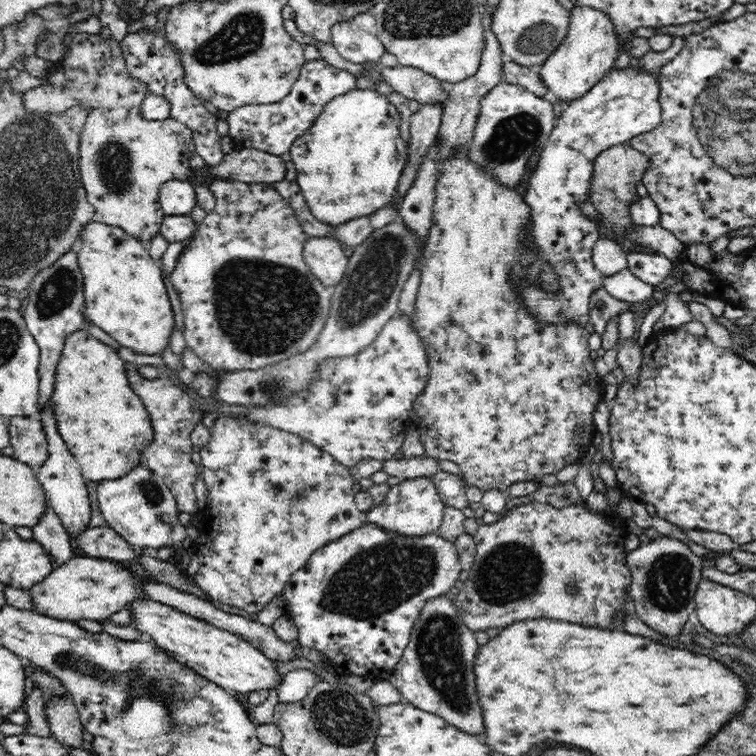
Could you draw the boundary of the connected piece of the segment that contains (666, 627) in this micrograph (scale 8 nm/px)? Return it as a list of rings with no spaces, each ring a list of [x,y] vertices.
[[[659,535],[649,543],[640,544],[635,550],[626,550],[624,559],[632,577],[630,592],[637,617],[664,636],[678,636],[688,622],[688,616],[695,611],[695,590],[699,581],[704,579],[702,558],[686,543]]]

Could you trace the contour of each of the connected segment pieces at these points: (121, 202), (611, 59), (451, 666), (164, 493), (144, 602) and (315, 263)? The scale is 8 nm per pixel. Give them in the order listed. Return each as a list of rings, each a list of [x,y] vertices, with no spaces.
[[[76,33],[74,35],[74,40],[72,40],[72,48],[70,48],[66,60],[60,64],[60,68],[58,68],[52,76],[47,74],[46,81],[42,85],[26,92],[26,100],[30,103],[28,109],[33,112],[66,112],[69,107],[72,107],[75,104],[72,100],[75,100],[80,105],[87,105],[90,108],[90,112],[85,120],[85,125],[83,126],[79,144],[79,171],[87,198],[90,204],[92,204],[92,207],[96,208],[96,212],[102,216],[101,222],[104,222],[104,224],[111,227],[120,227],[126,234],[132,234],[135,239],[140,240],[145,244],[148,244],[156,234],[159,234],[159,228],[165,218],[159,202],[159,191],[162,184],[165,184],[166,181],[189,181],[192,179],[193,174],[190,163],[188,162],[188,154],[190,152],[195,152],[193,133],[189,127],[182,124],[181,121],[174,120],[173,117],[167,117],[164,120],[150,120],[142,115],[141,104],[148,93],[149,88],[145,85],[144,81],[138,80],[137,77],[130,75],[127,64],[125,63],[125,57],[122,54],[121,43],[116,44],[116,40],[112,40],[112,38],[104,42],[102,38],[98,38],[97,34],[88,33]]]
[[[574,6],[569,14],[566,38],[535,70],[547,90],[562,102],[570,104],[584,96],[615,66],[619,42],[614,23],[606,14],[592,7]]]
[[[440,595],[426,602],[420,616],[414,621],[413,632],[406,645],[402,659],[392,669],[389,682],[399,691],[407,703],[414,705],[420,711],[426,711],[442,719],[448,726],[462,731],[464,735],[485,737],[485,715],[478,698],[477,680],[474,673],[474,658],[476,658],[478,642],[471,631],[459,618],[451,595]]]
[[[138,464],[122,479],[102,481],[97,487],[97,500],[107,526],[114,529],[128,544],[155,553],[171,544],[172,529],[177,524],[177,502],[162,478],[148,467]]]
[[[152,598],[138,600],[138,602],[134,602],[127,609],[133,618],[132,626],[136,627],[138,632],[147,634],[168,657],[172,657],[176,661],[181,661],[182,665],[189,666],[190,669],[201,674],[207,680],[214,682],[222,689],[228,688],[242,694],[250,694],[250,692],[258,691],[276,691],[283,683],[283,680],[285,680],[285,678],[282,678],[282,674],[279,672],[275,662],[266,657],[265,653],[260,652],[239,636],[226,632],[205,620],[190,616],[185,612],[172,608],[170,605],[156,602]]]
[[[310,237],[303,256],[314,276],[327,287],[334,287],[346,273],[349,258],[343,246],[332,237]]]

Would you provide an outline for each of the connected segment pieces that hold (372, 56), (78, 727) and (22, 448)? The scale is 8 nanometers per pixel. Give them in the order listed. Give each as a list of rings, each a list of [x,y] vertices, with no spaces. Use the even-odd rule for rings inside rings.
[[[369,11],[352,20],[336,22],[331,28],[332,44],[349,62],[379,62],[386,49],[377,35],[375,18]]]
[[[72,696],[55,697],[46,703],[44,713],[53,738],[66,748],[81,748],[84,742],[83,725]]]
[[[37,415],[10,417],[7,421],[7,436],[14,450],[12,458],[16,461],[38,468],[47,460],[42,423]]]

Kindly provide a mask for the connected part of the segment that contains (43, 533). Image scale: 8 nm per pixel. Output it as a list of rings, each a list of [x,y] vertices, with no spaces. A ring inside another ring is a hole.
[[[49,506],[44,518],[38,522],[36,527],[32,528],[32,532],[32,539],[48,551],[48,555],[52,559],[52,568],[60,566],[64,561],[73,557],[66,527],[62,526],[59,518],[54,511],[50,510]]]

